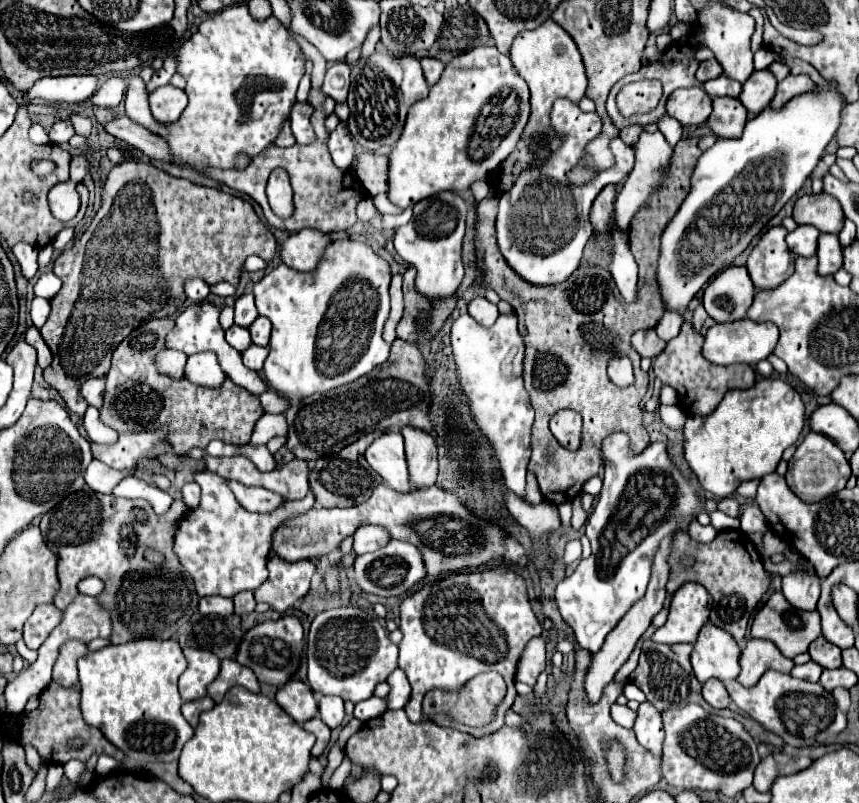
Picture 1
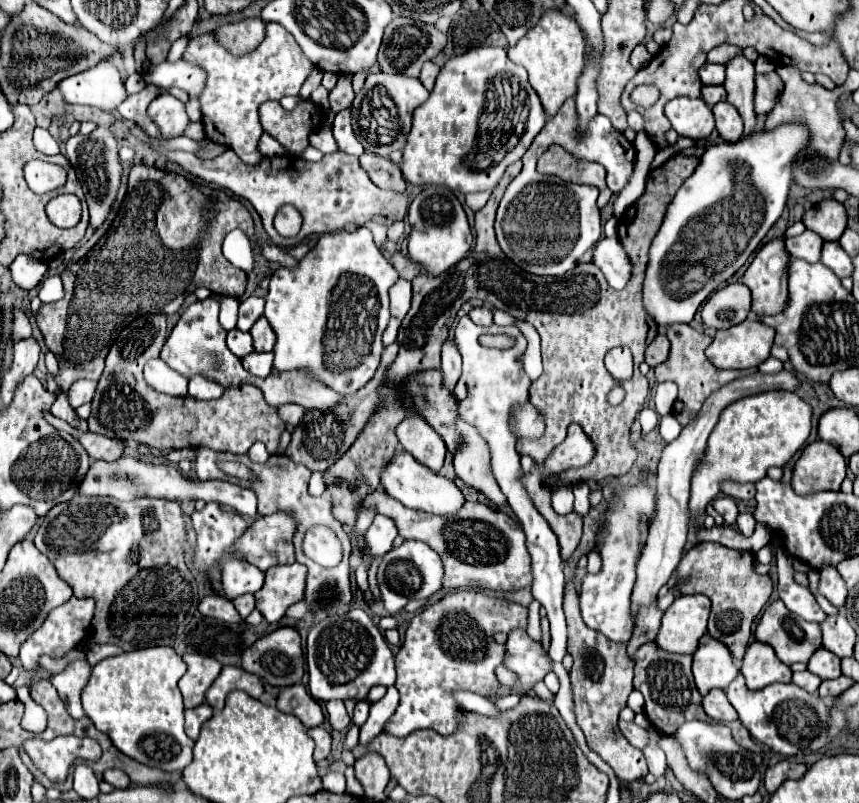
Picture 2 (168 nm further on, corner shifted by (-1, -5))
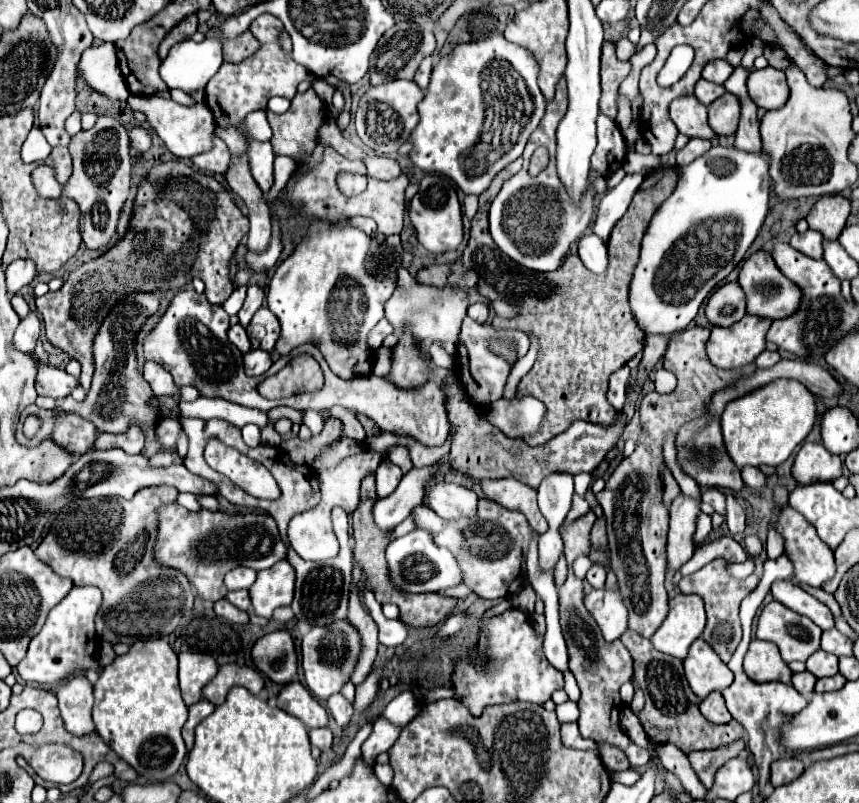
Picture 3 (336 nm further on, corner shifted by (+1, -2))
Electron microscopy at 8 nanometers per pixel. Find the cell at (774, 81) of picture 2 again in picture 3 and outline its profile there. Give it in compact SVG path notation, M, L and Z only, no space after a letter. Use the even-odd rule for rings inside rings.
M766 66L764 70L754 70L748 76L746 86L754 104L764 110L782 108L786 104L786 98L790 96L784 72L772 66Z

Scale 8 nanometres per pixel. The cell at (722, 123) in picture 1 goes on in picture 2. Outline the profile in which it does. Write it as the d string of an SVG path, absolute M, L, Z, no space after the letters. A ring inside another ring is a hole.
M722 101L720 105L712 107L712 113L716 119L716 131L720 133L720 137L724 141L736 143L742 139L744 123L742 123L742 117L734 105L730 105L728 101Z

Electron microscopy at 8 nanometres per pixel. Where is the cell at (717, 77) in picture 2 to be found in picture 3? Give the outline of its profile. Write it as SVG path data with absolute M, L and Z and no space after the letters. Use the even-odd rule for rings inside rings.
M712 60L704 66L702 70L702 78L714 84L724 84L728 80L728 76L732 74L732 66L726 60Z

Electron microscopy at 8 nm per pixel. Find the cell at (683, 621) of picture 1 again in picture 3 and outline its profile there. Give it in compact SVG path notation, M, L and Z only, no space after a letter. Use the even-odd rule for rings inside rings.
M678 594L670 600L670 612L650 640L656 650L684 660L690 644L702 634L704 626L706 612L702 598Z

